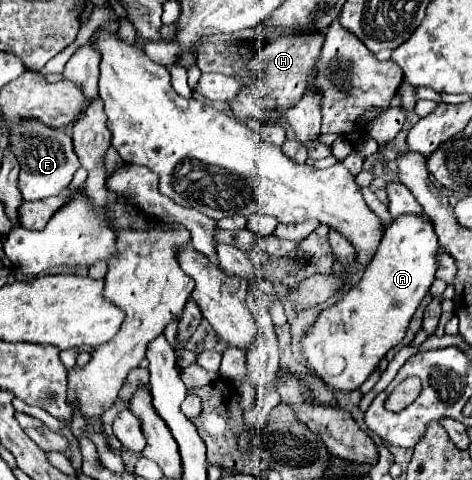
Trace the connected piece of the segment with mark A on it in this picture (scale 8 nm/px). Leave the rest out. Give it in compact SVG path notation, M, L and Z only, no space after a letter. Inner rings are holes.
M401 215L401 217L393 219L393 223L387 227L387 231L381 239L381 247L377 249L373 263L369 263L361 281L349 293L345 293L335 305L325 309L317 317L317 321L309 327L307 335L303 337L305 359L325 383L329 383L341 391L353 391L353 389L361 387L363 381L377 369L381 357L403 339L405 329L407 329L415 309L419 307L421 299L427 295L427 291L435 279L437 265L439 265L439 259L437 259L439 249L441 249L441 245L439 245L435 227L429 221L429 217Z

